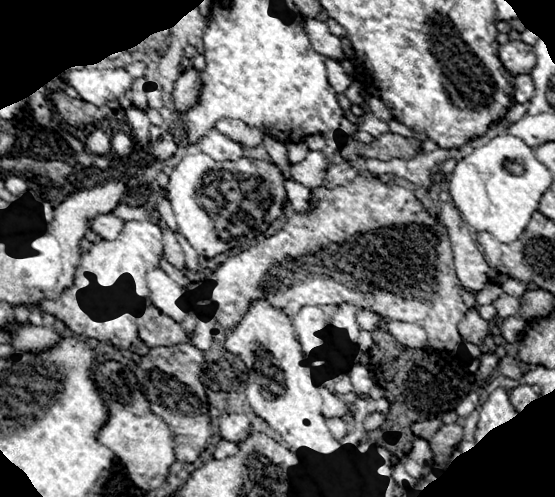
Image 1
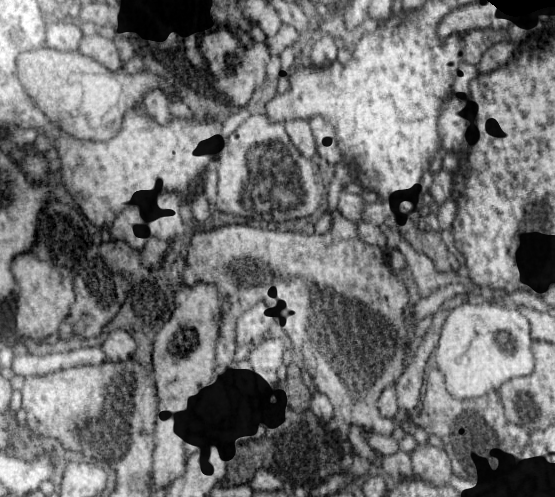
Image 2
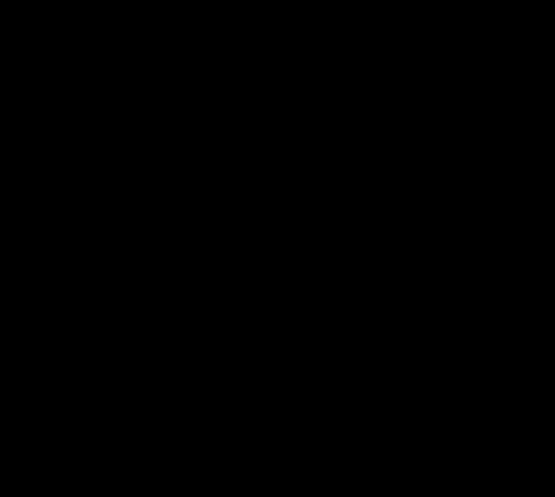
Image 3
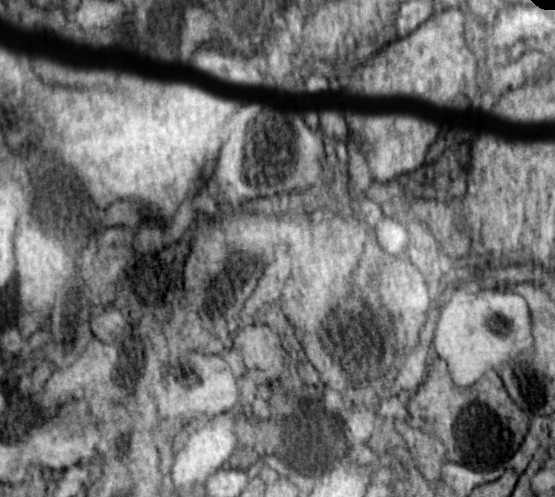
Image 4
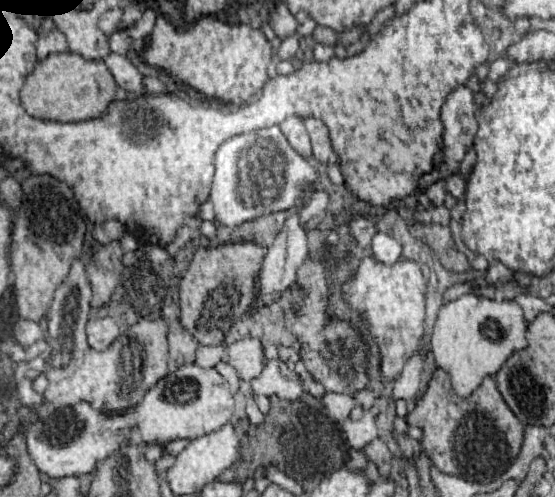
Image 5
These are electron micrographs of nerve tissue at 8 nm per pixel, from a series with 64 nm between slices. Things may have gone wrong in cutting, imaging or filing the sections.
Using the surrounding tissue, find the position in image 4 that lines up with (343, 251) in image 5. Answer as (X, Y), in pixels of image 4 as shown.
(346, 237)

